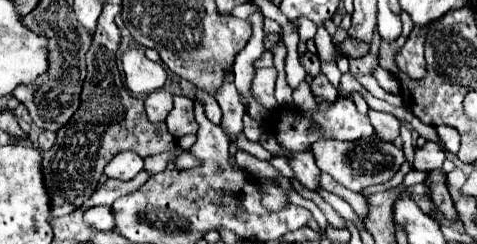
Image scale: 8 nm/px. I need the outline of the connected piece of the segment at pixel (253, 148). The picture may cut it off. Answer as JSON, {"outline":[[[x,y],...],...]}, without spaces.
{"outline":[[[243,133],[243,135],[244,135],[244,139],[239,139],[239,136],[238,136],[236,142],[244,141],[244,151],[246,151],[246,152],[254,155],[258,159],[264,160],[264,161],[270,161],[270,159],[272,159],[272,157],[274,157],[270,152],[266,151],[266,149],[259,146],[259,143],[252,143],[246,138],[244,133]]]}

